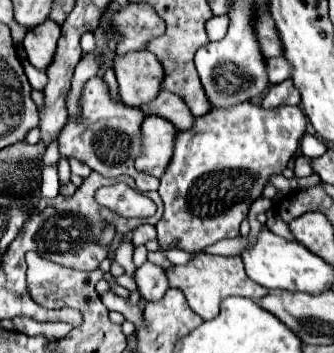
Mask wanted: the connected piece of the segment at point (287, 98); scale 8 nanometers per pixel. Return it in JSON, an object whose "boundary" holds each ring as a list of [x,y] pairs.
{"boundary":[[[291,80],[271,86],[267,96],[263,98],[265,108],[273,108],[273,106],[281,106],[281,104],[291,104],[291,106],[299,104],[299,94],[297,94],[297,88],[293,86]]]}

